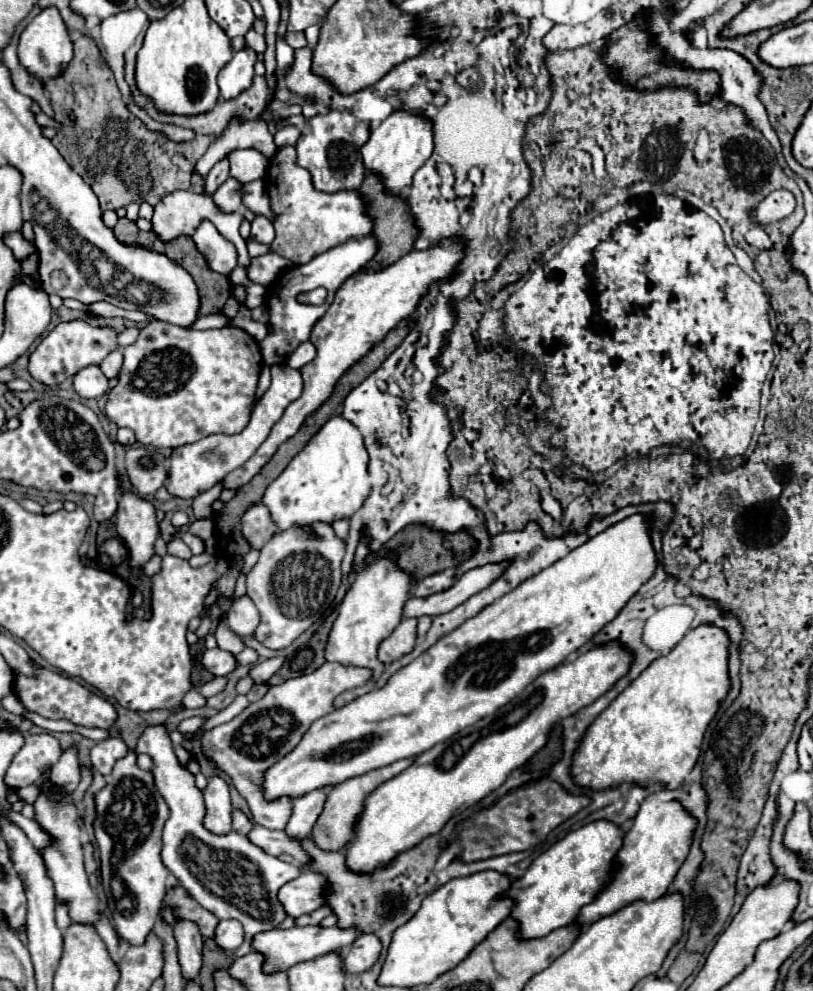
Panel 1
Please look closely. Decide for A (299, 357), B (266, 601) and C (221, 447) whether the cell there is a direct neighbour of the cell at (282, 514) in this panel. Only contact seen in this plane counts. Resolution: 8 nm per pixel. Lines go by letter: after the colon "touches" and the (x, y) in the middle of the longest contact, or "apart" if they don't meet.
A: apart
B: touches (292, 527)
C: apart

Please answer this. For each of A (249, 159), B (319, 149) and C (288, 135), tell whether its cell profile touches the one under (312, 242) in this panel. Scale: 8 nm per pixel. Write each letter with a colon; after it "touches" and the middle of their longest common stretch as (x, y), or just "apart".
A: touches (266, 170)
B: touches (311, 180)
C: touches (286, 145)

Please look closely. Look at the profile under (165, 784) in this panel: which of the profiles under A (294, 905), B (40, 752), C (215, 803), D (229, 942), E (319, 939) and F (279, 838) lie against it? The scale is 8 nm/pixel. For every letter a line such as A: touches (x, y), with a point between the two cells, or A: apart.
A: touches (278, 890)
B: apart
C: touches (206, 828)
D: touches (239, 923)
E: touches (262, 931)
F: touches (258, 847)

